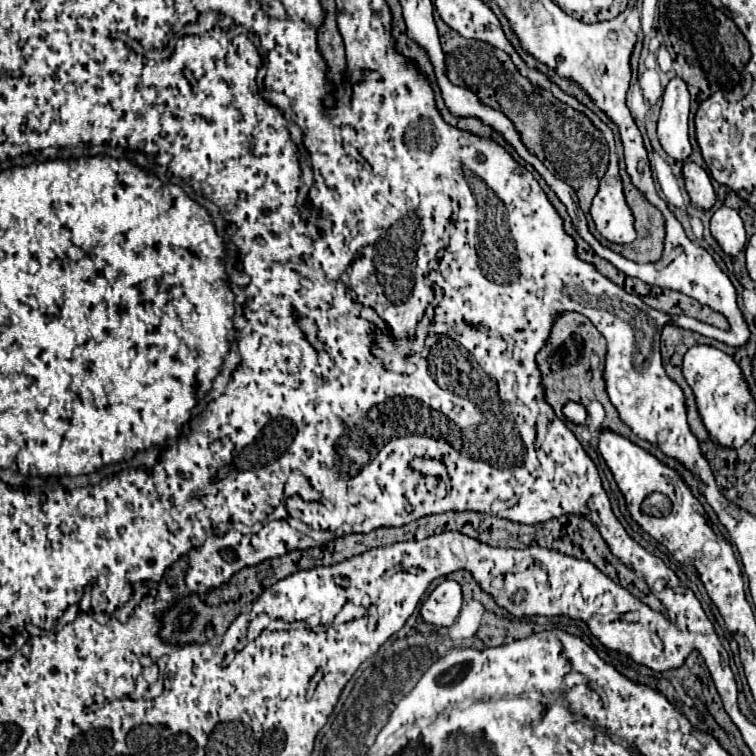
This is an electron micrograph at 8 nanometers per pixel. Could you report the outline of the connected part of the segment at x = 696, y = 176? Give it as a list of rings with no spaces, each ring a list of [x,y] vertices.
[[[687,161],[683,165],[683,177],[685,177],[685,189],[691,201],[701,209],[711,209],[717,201],[715,189],[711,185],[711,175],[703,167]]]

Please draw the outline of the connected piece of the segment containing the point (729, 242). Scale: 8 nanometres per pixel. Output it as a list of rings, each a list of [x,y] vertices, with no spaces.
[[[719,207],[711,217],[711,235],[727,255],[737,255],[745,247],[745,227],[735,209]]]

